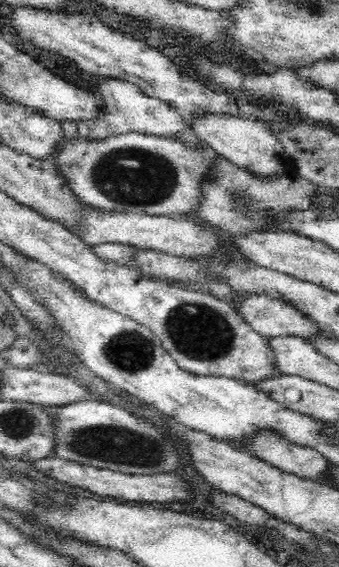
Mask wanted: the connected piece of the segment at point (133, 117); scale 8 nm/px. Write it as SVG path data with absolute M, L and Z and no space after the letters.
M80 71L83 80L88 81L91 88L98 89L100 96L104 100L106 107L104 115L99 117L94 123L75 122L75 120L59 120L59 124L65 131L67 139L87 139L87 141L100 141L108 139L113 135L124 135L130 132L137 132L144 135L161 136L165 138L179 139L181 143L185 143L188 148L201 150L207 145L203 142L190 127L190 124L179 114L171 105L164 100L154 99L145 95L135 85L109 77L103 81L95 79L95 77L84 74Z

